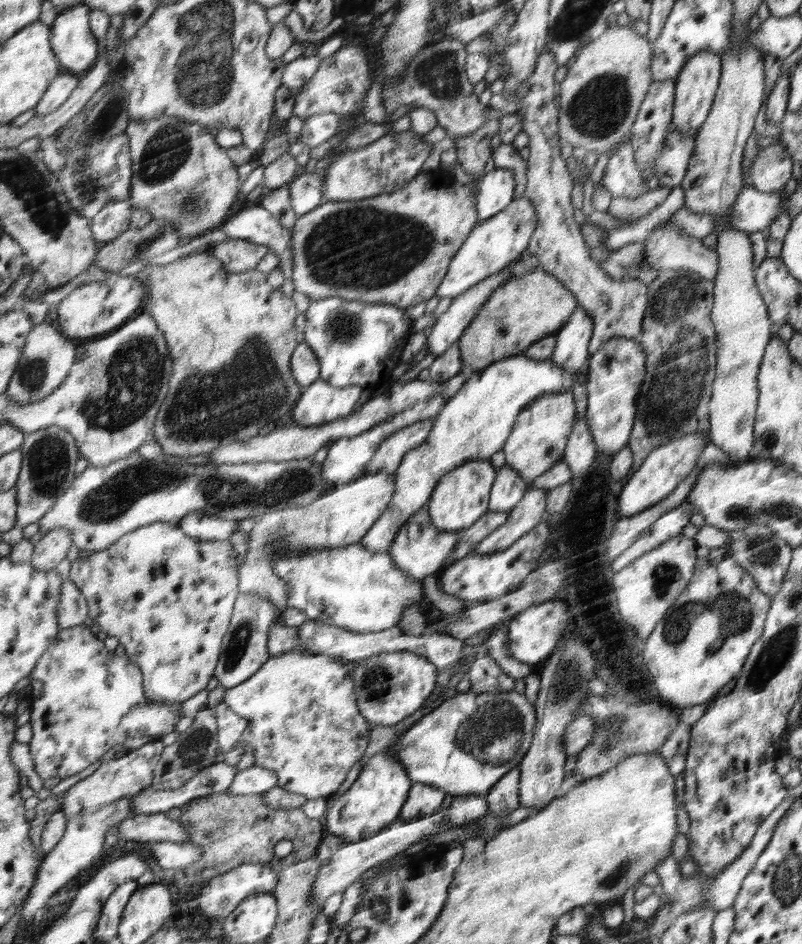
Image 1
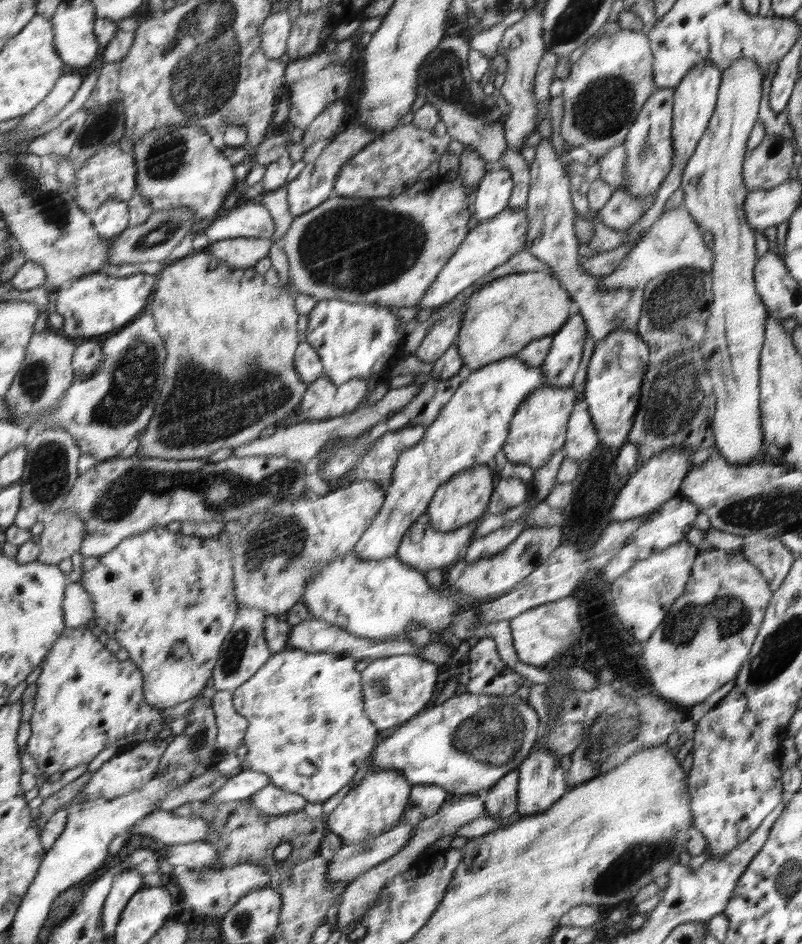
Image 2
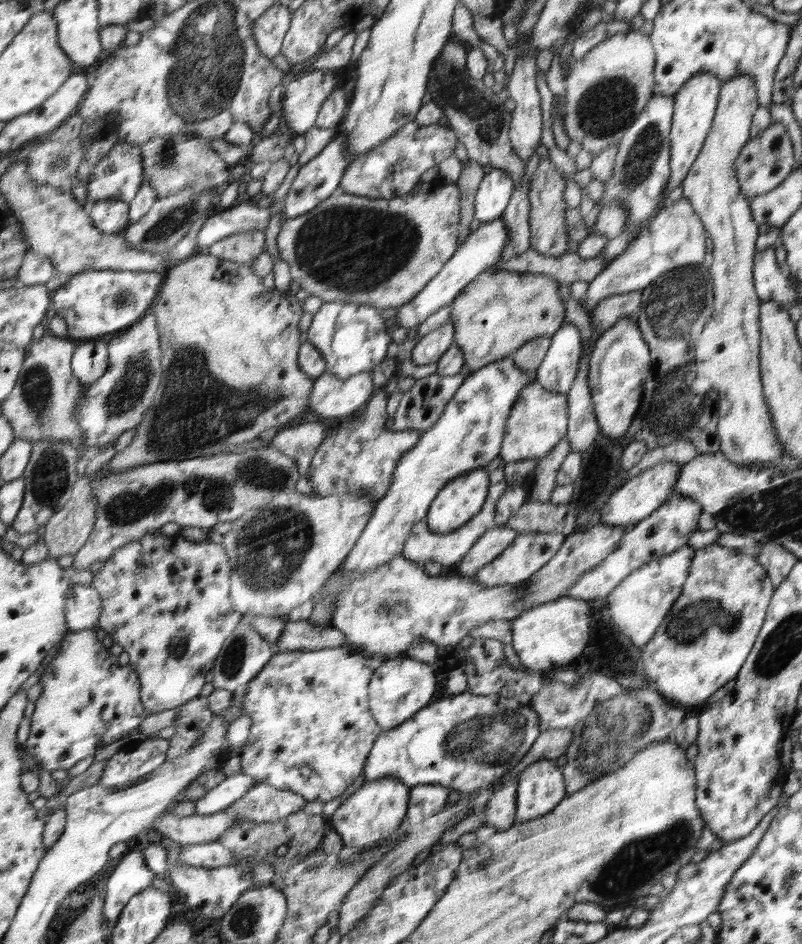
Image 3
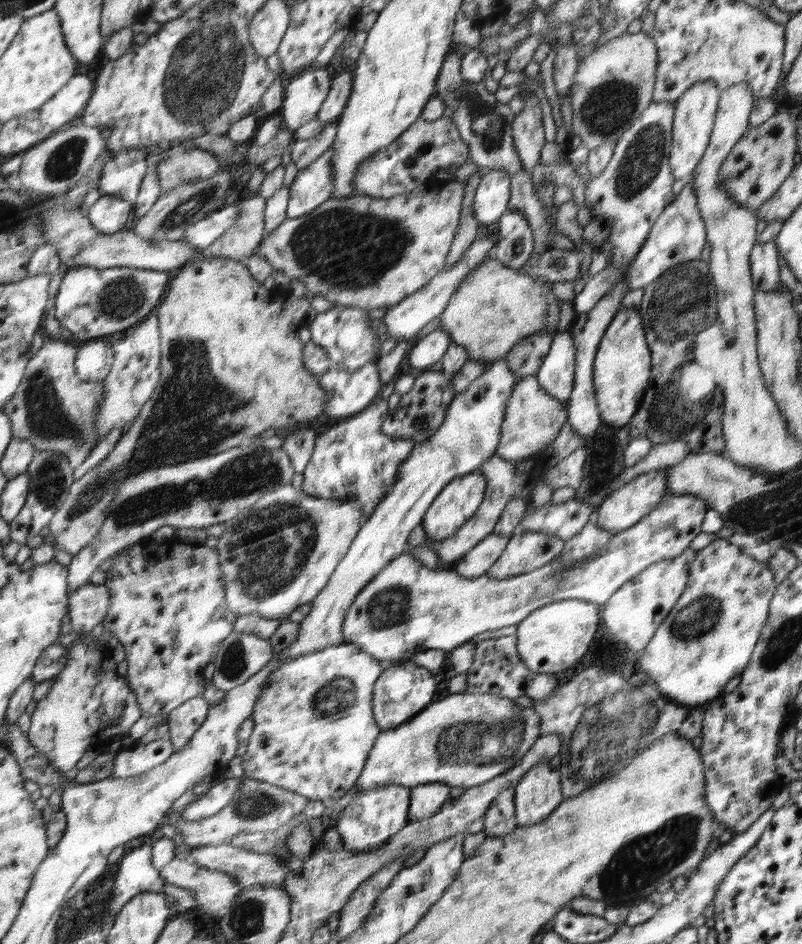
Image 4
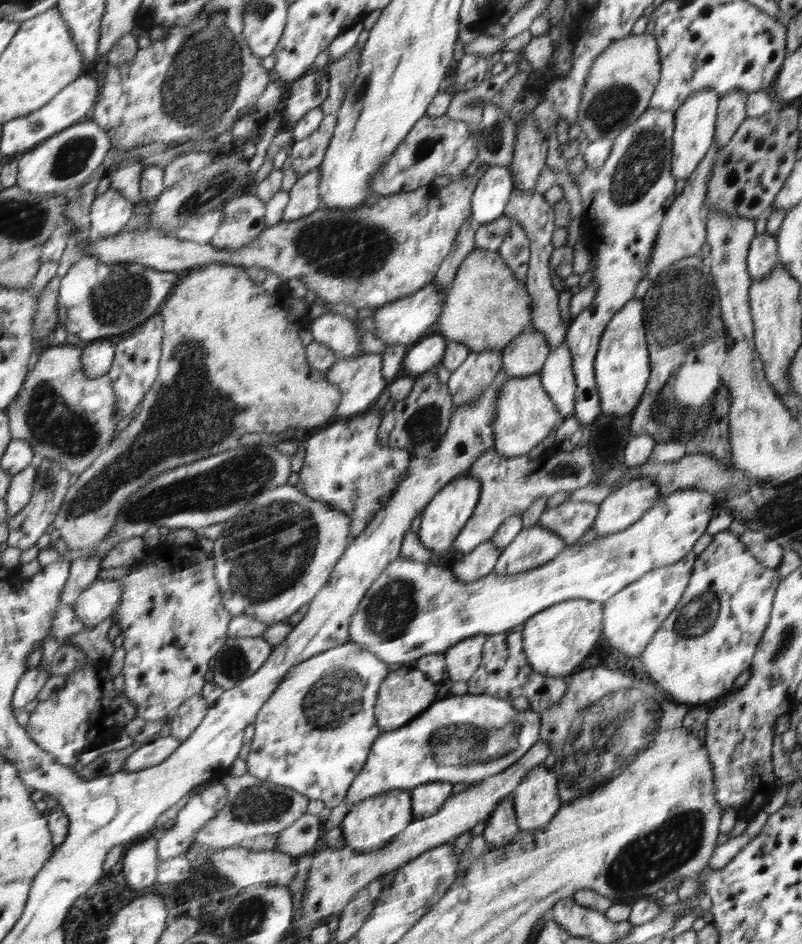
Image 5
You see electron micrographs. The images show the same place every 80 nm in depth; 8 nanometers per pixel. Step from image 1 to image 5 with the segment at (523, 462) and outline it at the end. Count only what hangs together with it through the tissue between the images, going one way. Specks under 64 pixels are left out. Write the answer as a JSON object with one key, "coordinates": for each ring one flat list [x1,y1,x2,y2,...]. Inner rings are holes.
{"coordinates":[[539,373,525,377,508,377,499,389,497,398,497,416,493,422,493,448,500,455,518,457,527,454,558,426,558,409,549,394,544,392]]}

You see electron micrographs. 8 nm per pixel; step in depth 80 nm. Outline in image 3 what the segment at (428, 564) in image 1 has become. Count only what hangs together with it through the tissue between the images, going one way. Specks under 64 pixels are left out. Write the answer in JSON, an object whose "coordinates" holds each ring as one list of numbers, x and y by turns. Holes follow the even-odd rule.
{"coordinates":[[496,457,492,462,489,462,484,468,488,470,489,476,489,489,480,512,475,514,466,525,462,525,460,529,456,529,453,533,438,534,432,532,427,525,426,517,421,521,418,521,404,543,402,549,402,556,410,559,412,562,416,562,424,565,425,562,434,561,445,566,446,569,456,564,458,560,461,560,474,544,486,533,490,528,494,527,493,518,496,514,496,508,498,506,499,498,502,497,506,490,506,482,504,482,504,466,506,462,502,457]]}

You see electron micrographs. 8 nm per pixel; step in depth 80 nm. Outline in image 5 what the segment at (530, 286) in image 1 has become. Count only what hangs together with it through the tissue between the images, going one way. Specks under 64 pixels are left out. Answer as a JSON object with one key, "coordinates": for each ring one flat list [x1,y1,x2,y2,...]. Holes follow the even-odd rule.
{"coordinates":[[474,248,459,266,447,292,445,306,437,320,440,325,440,334,446,342,461,342,466,344,471,352,482,352,494,348,503,350,519,334,522,334,526,327,531,326,533,321,532,299,529,298,529,290,525,282,522,283,517,279,513,269,498,252]]}

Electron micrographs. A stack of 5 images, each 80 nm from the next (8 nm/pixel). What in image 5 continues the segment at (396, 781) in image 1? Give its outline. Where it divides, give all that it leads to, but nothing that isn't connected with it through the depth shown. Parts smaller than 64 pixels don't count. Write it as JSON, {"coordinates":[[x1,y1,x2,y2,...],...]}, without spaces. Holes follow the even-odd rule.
{"coordinates":[[402,790,380,794,377,797,368,798,360,804,354,804,341,822,346,848,357,850,358,854,384,849,394,837,412,824,414,818,411,807,410,792]]}

